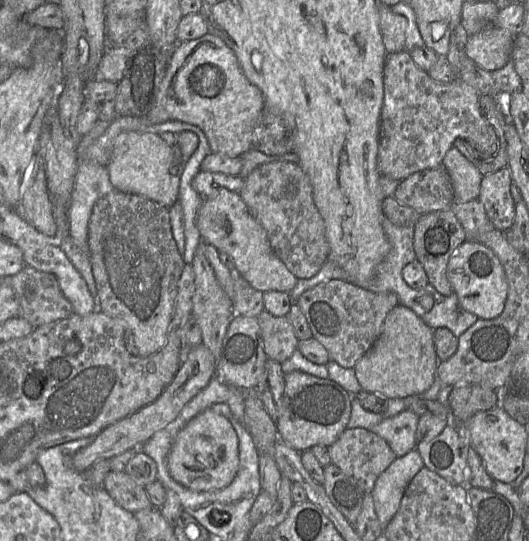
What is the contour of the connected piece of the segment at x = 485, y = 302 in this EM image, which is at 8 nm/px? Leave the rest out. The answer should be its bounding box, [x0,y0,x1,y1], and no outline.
[447,241,508,319]

